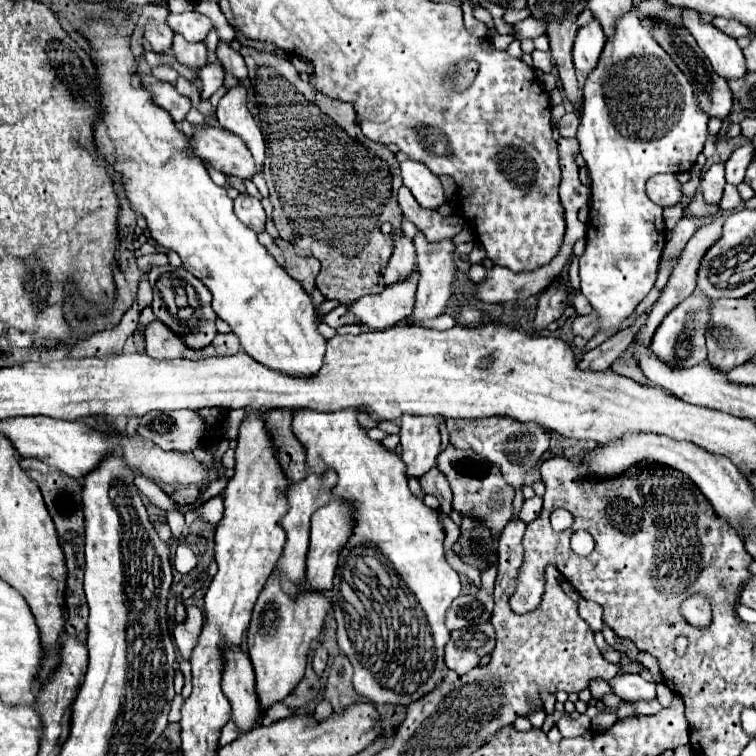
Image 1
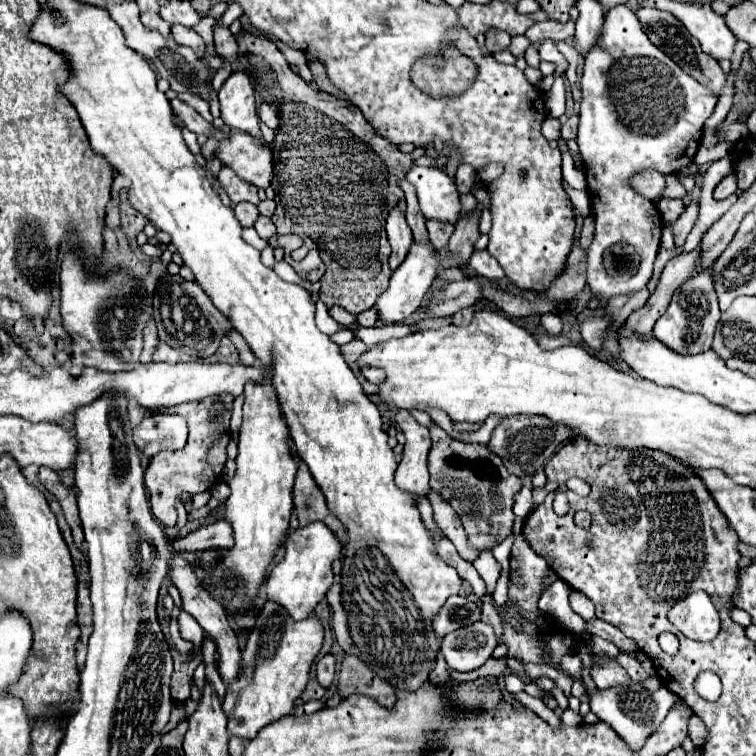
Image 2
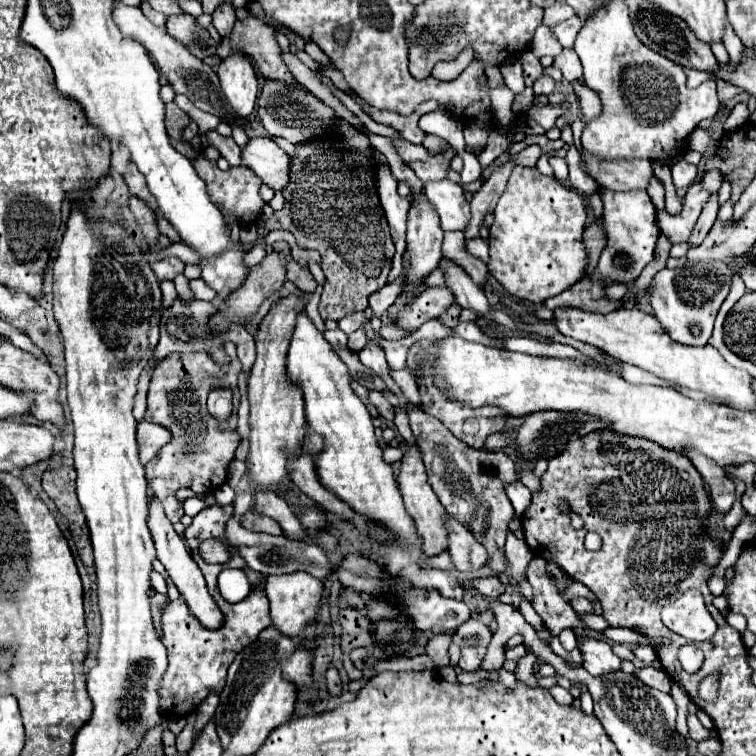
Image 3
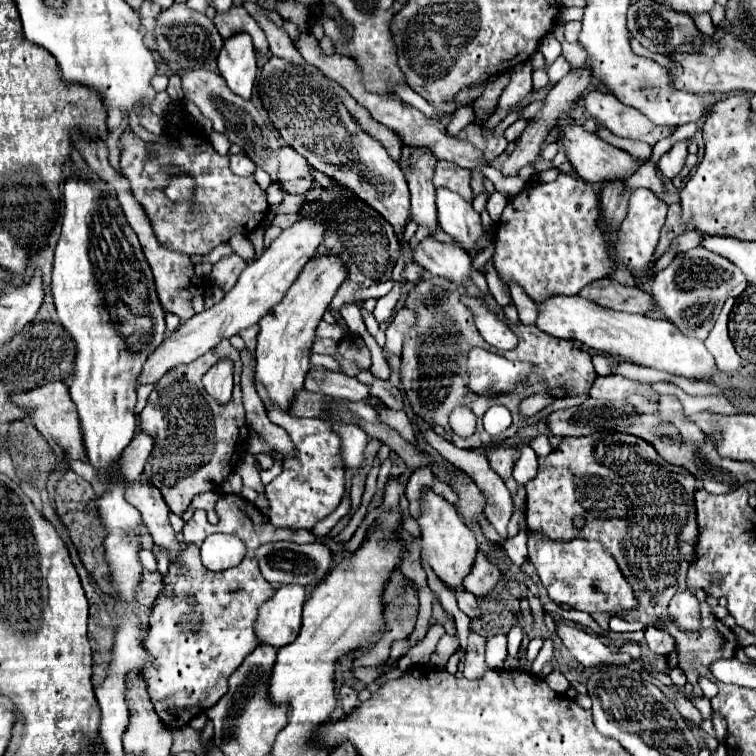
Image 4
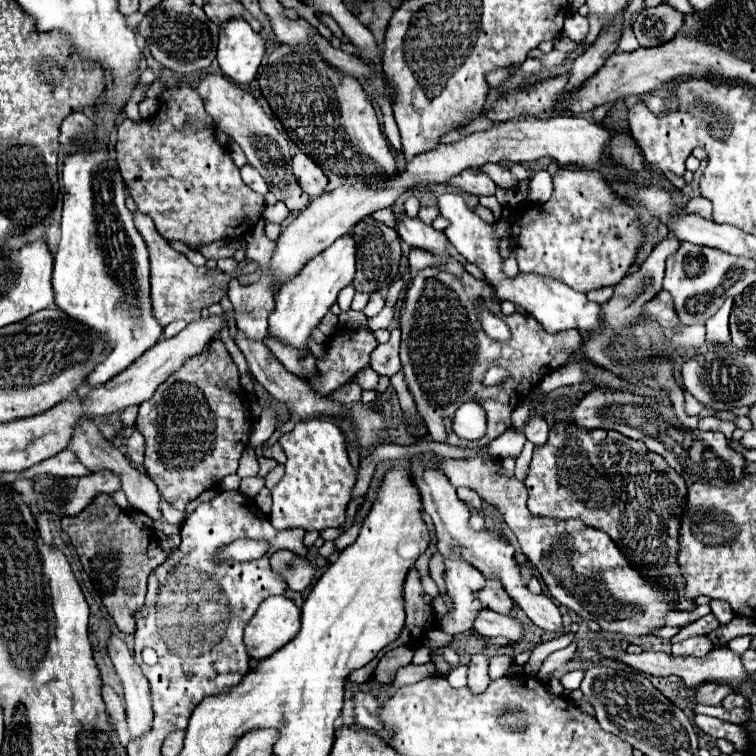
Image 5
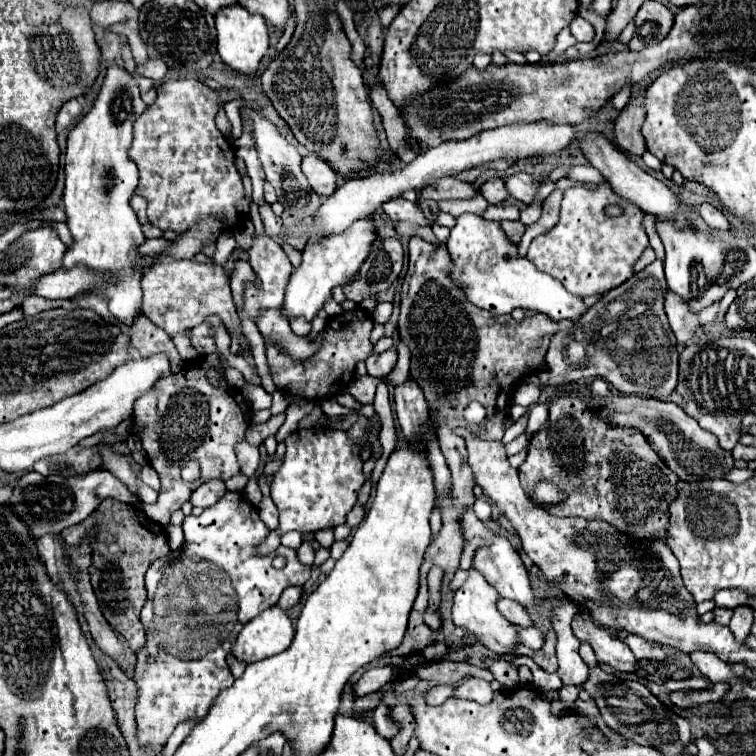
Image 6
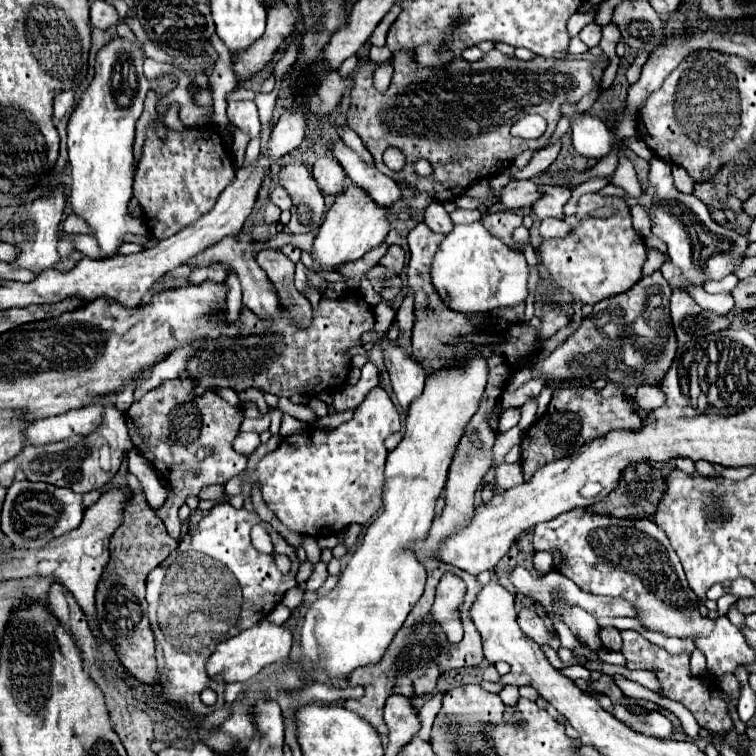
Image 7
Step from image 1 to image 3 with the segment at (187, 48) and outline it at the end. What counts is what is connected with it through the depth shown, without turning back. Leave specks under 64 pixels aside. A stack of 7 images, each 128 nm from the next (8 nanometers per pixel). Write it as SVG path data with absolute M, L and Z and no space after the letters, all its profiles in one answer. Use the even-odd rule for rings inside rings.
M190 14L168 18L166 30L170 36L180 40L188 50L192 50L192 54L200 56L202 60L216 52L216 44L210 38L210 34L204 28L200 28Z

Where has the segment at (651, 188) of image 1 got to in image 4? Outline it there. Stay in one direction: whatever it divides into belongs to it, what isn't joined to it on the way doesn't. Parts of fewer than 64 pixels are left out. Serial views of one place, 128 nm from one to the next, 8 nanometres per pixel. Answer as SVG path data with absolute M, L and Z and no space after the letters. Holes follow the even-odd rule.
M566 126L566 128L562 128L562 136L564 136L568 160L572 162L576 174L590 184L606 184L606 182L614 182L614 180L626 180L640 168L640 164L634 156L630 156L628 152L624 152L620 148L606 144L600 136L582 130L582 126Z

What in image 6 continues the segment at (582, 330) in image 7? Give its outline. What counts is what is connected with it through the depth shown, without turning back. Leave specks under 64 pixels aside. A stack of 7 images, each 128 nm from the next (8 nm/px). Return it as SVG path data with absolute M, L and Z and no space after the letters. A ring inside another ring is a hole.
M654 260L642 272L630 276L624 284L606 292L572 328L572 332L558 332L552 336L546 370L538 376L544 384L568 384L580 378L604 378L622 394L666 398L678 384L678 352L676 338L664 316L664 294L668 292L664 280L664 262ZM576 342L584 348L582 358L570 358L568 346ZM520 386L514 394L514 402L524 406L524 408L530 408L538 402L538 396L540 396L540 388L538 386Z

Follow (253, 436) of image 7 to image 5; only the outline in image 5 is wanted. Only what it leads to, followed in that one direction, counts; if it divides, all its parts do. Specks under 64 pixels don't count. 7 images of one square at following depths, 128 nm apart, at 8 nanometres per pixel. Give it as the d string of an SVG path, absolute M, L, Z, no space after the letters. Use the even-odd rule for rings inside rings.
M252 448L244 450L244 456L240 458L240 468L238 468L238 476L240 478L248 478L248 476L258 476L258 460Z

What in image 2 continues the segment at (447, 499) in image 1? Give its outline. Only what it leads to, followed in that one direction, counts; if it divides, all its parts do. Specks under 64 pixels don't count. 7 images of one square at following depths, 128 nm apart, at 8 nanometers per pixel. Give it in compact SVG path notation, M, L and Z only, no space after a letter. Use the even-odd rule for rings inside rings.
M430 488L430 492L428 492L428 498L430 498L432 508L434 508L434 520L436 520L436 524L440 526L442 534L456 546L458 554L460 554L464 560L468 560L468 562L476 560L476 558L478 558L478 552L468 546L468 542L466 542L466 532L464 532L464 528L462 528L462 524L460 524L460 518L458 518L456 512L454 512L454 508L452 508L448 502L444 502L444 498L442 498L436 490L432 490L432 488Z

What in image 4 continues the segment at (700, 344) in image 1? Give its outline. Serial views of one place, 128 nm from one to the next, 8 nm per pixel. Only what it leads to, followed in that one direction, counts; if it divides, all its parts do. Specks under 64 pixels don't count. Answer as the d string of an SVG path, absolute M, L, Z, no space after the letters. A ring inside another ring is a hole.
M700 246L678 254L668 268L656 272L650 294L656 308L660 308L684 336L706 340L726 298L738 296L746 286L744 274L730 260Z

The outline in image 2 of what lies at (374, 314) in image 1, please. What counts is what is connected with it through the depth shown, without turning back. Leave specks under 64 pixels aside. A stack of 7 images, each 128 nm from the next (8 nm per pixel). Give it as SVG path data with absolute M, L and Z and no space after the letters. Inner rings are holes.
M412 244L404 264L394 270L390 278L390 286L384 294L378 296L374 308L378 310L378 318L384 324L398 324L404 322L408 316L412 316L420 306L426 296L426 292L432 286L432 280L436 276L436 260L432 260L432 246L430 244Z

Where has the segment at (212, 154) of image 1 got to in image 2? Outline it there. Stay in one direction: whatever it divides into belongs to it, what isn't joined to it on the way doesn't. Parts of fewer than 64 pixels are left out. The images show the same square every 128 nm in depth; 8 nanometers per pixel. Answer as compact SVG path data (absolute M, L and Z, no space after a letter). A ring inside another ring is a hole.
M234 132L224 140L218 140L216 158L232 168L238 178L254 184L256 188L266 188L272 180L272 152L266 144L256 144L252 136Z

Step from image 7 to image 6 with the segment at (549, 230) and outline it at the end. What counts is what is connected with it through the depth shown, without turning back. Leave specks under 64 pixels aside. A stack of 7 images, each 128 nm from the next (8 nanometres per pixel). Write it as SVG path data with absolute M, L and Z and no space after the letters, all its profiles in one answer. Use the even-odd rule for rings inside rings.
M554 190L546 200L544 200L544 208L542 208L542 216L536 224L526 226L526 232L518 244L518 254L526 256L526 250L532 242L532 238L536 238L540 232L550 230L556 222L558 222L558 210L560 210L560 200L562 200L562 190Z

